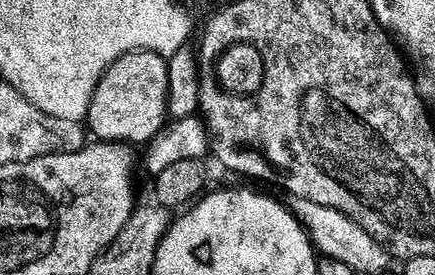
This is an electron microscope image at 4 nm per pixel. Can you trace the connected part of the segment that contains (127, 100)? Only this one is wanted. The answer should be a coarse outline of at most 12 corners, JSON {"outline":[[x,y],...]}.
{"outline":[[131,54],[99,76],[85,107],[96,140],[164,130],[168,88],[133,93]]}

